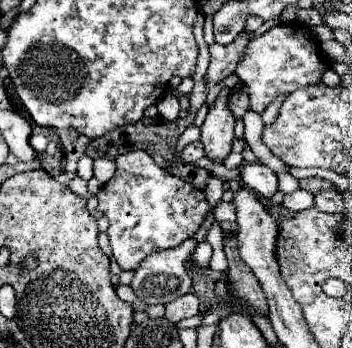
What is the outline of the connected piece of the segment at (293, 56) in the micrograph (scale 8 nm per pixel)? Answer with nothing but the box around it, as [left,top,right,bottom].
[235,24,331,114]

